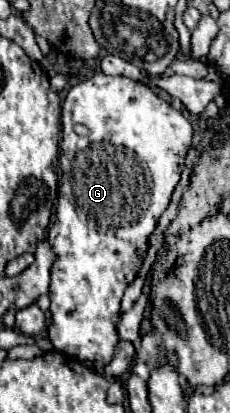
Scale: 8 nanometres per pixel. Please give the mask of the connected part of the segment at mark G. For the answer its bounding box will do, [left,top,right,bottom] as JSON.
[47,72,193,366]

